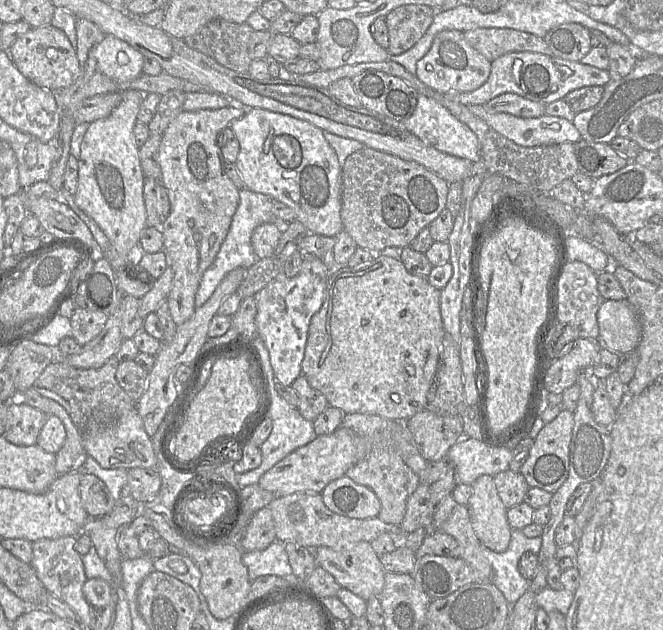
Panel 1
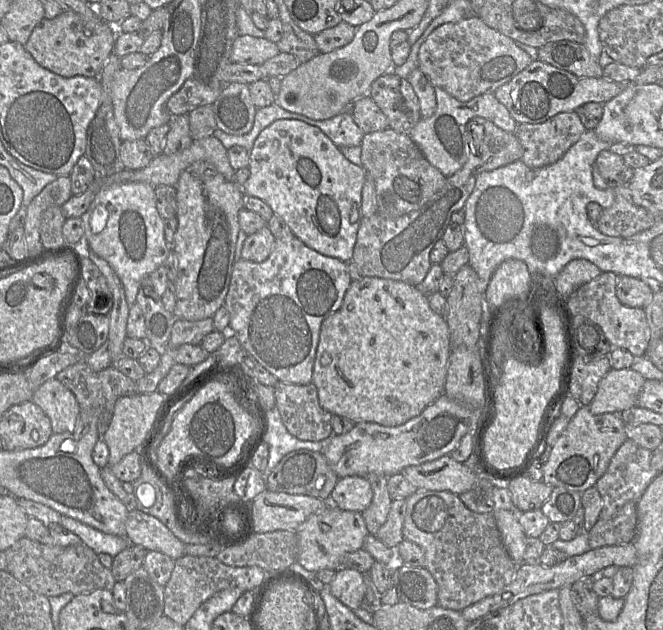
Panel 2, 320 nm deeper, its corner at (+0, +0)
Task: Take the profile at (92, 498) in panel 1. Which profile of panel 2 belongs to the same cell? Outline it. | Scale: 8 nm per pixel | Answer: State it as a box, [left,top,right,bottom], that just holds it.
[125,509,186,560]

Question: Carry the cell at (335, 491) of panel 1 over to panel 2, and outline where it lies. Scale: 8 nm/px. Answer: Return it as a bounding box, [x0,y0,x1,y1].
[330,476,373,513]

